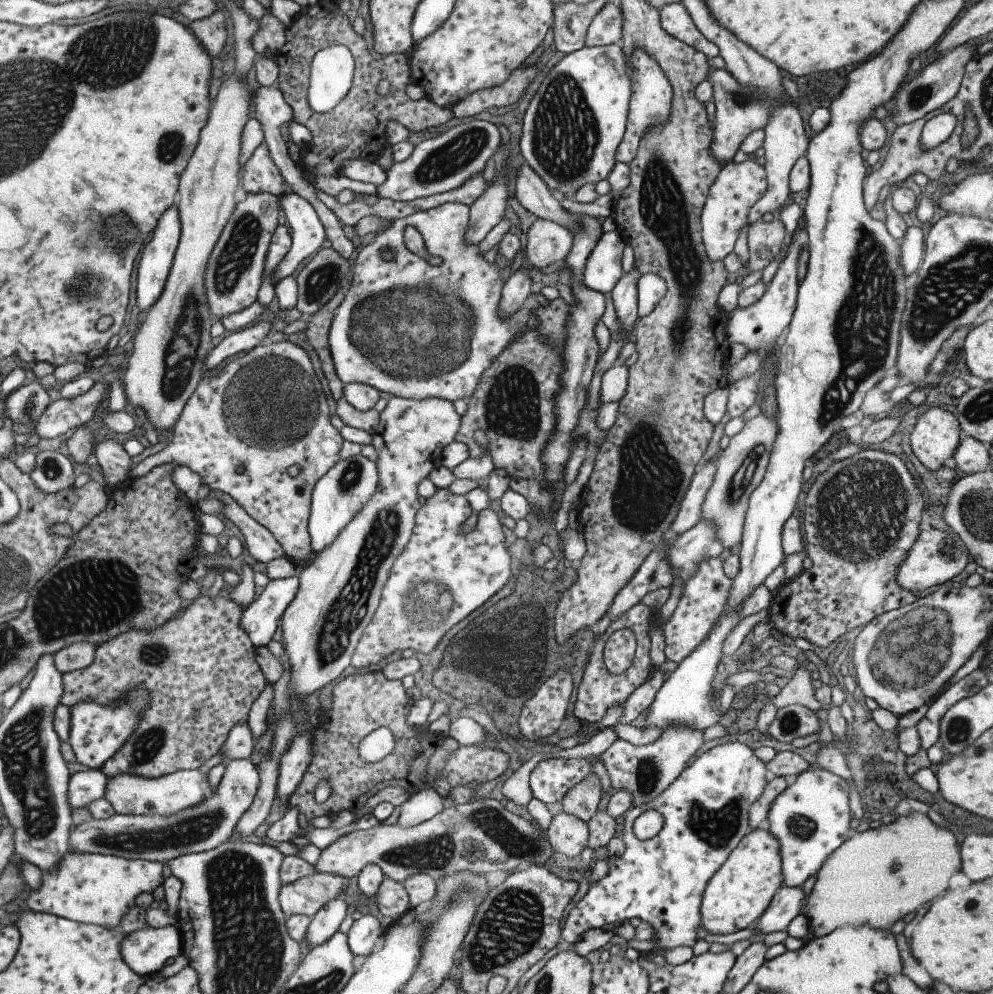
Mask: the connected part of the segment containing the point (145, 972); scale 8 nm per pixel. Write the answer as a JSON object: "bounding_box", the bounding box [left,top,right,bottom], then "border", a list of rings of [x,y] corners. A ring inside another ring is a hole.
{"bounding_box":[121,925,181,978],"border":[[[176,925],[140,928],[125,934],[121,940],[122,960],[146,978],[164,968],[170,958],[181,952],[181,934]]]}

